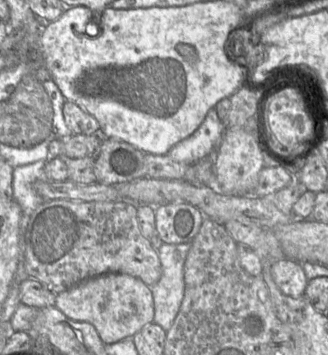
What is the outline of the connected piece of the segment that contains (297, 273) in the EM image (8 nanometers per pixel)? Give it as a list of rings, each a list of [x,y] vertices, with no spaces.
[[[288,258],[274,260],[271,264],[271,274],[283,294],[292,298],[304,295],[308,280],[300,262]]]

